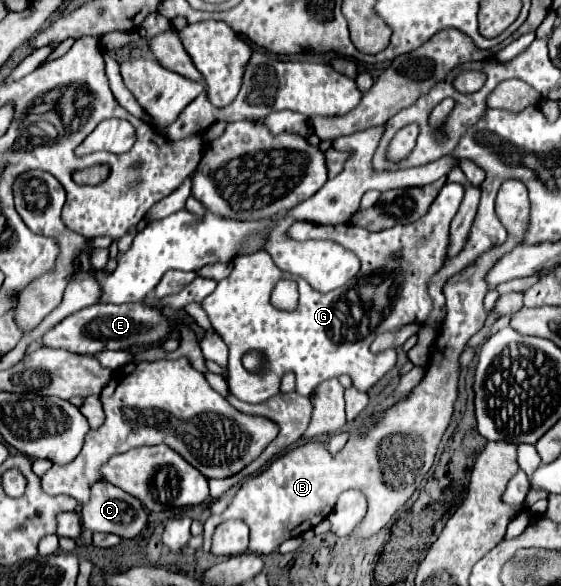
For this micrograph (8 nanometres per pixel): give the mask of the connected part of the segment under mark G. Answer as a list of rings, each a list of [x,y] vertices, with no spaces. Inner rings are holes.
[[[447,183],[437,199],[431,203],[429,211],[411,225],[397,225],[393,229],[385,229],[379,233],[369,233],[367,229],[352,223],[344,223],[335,226],[315,225],[307,221],[295,221],[287,229],[287,237],[295,241],[307,241],[307,239],[331,239],[339,245],[351,249],[361,259],[361,271],[353,281],[347,281],[341,289],[331,291],[327,295],[321,295],[317,291],[311,291],[307,283],[301,277],[293,277],[289,273],[279,271],[273,265],[273,259],[267,251],[257,251],[247,257],[237,257],[233,261],[233,271],[229,277],[217,283],[217,289],[205,297],[201,303],[207,311],[211,325],[221,339],[229,347],[229,387],[241,401],[247,403],[263,403],[265,399],[279,393],[281,377],[291,371],[297,379],[297,391],[301,395],[311,395],[315,385],[319,385],[323,379],[339,377],[339,343],[359,343],[359,339],[375,339],[377,327],[379,333],[395,331],[401,325],[407,323],[423,323],[431,311],[431,297],[427,295],[427,279],[443,265],[447,243],[449,243],[449,223],[455,217],[455,211],[459,209],[459,203],[463,199],[465,187],[459,183]],[[291,279],[299,285],[299,305],[295,311],[279,311],[269,303],[269,295],[277,281]],[[245,351],[261,351],[267,359],[267,371],[263,377],[255,377],[241,365],[241,357]]]

